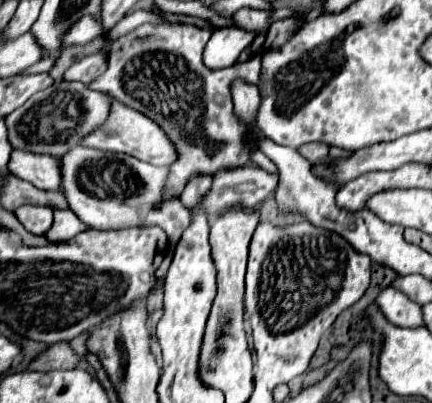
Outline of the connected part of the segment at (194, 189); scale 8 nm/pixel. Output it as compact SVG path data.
M193 173L185 185L185 191L181 193L181 199L185 201L185 205L195 207L197 201L209 191L211 185L211 177L205 173Z

